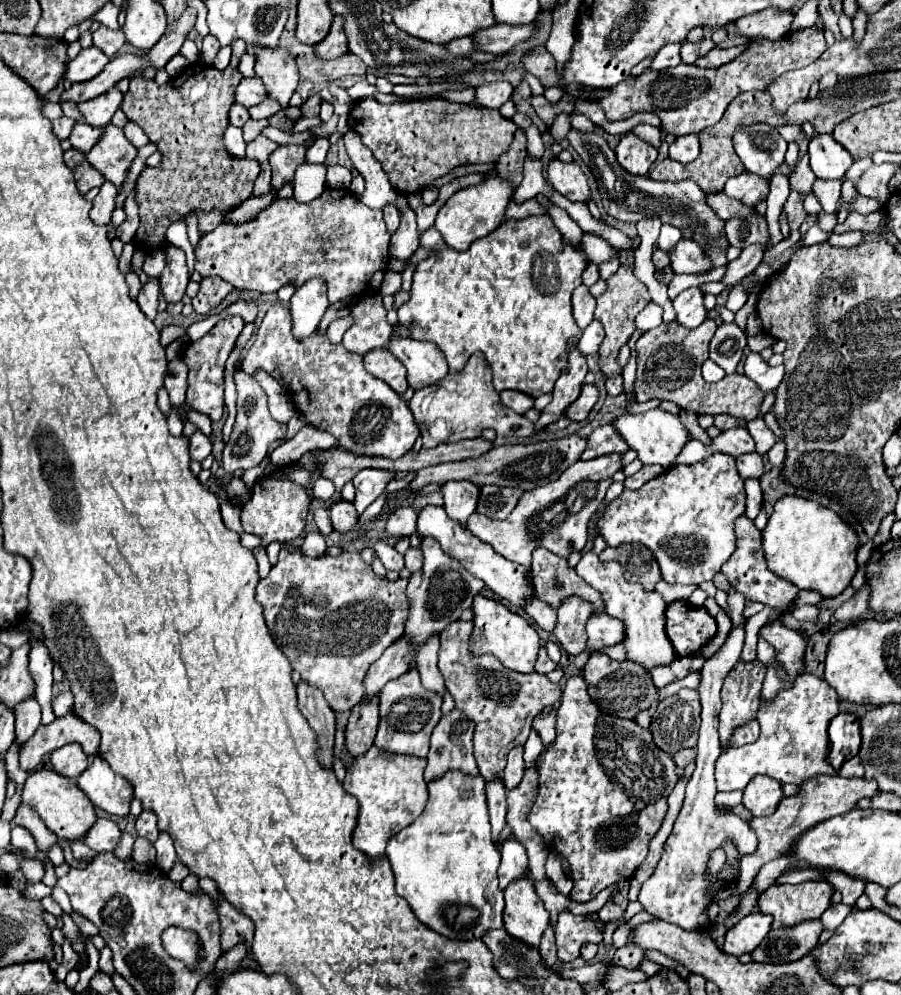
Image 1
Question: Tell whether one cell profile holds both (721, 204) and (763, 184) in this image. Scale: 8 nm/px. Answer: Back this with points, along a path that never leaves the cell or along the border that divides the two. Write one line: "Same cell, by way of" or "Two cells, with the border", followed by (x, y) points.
Two cells, with the border (722, 192), (727, 197), (738, 199), (741, 203), (755, 208)

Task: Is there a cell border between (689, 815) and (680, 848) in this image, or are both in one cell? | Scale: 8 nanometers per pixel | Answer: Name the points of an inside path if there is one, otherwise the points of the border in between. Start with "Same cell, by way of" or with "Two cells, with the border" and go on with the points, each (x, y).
Same cell, by way of (685, 832)

